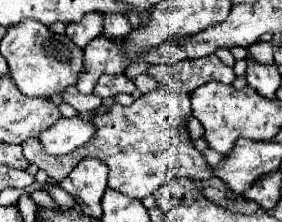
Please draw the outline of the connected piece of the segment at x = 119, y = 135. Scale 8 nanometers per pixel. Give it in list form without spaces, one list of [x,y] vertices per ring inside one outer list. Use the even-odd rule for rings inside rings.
[[[208,55],[204,59],[184,59],[174,65],[150,65],[146,73],[158,81],[158,89],[142,95],[130,107],[112,105],[108,113],[96,115],[92,119],[96,133],[86,145],[78,147],[70,155],[56,157],[56,155],[46,155],[38,139],[24,141],[22,149],[28,163],[38,165],[40,169],[46,171],[50,179],[62,183],[82,159],[86,157],[100,159],[110,169],[108,185],[114,191],[120,191],[134,199],[144,199],[152,195],[170,177],[188,177],[194,181],[210,179],[212,177],[212,173],[208,173],[210,167],[204,155],[198,149],[194,149],[194,141],[186,129],[186,123],[192,115],[190,91],[208,81],[222,81],[230,85],[236,77],[234,69],[224,65],[216,55]]]

